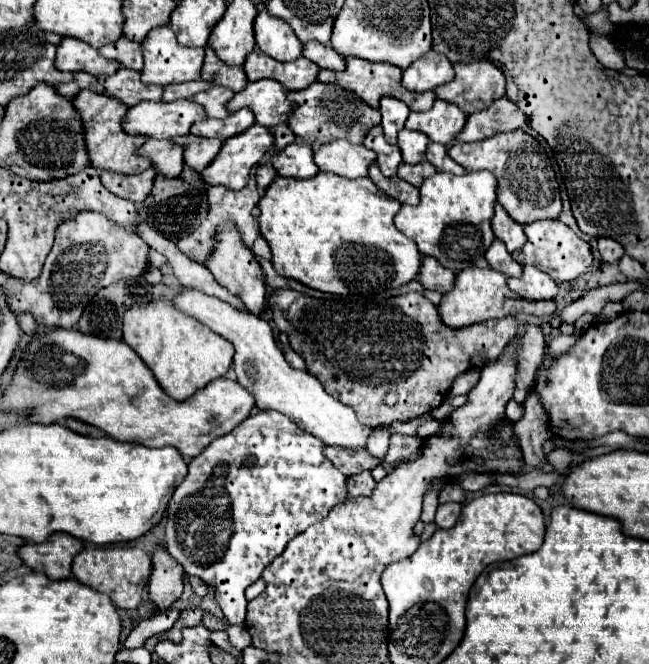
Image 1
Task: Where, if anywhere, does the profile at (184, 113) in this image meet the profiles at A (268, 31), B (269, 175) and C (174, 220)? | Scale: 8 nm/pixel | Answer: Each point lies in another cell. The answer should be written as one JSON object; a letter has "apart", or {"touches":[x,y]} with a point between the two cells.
{"A":"apart","B":"apart","C":"apart"}

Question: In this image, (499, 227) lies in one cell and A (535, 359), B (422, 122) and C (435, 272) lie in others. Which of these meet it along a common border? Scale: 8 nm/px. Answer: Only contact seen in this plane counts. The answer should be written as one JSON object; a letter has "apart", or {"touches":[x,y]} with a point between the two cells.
{"A":"apart","B":"apart","C":"apart"}

